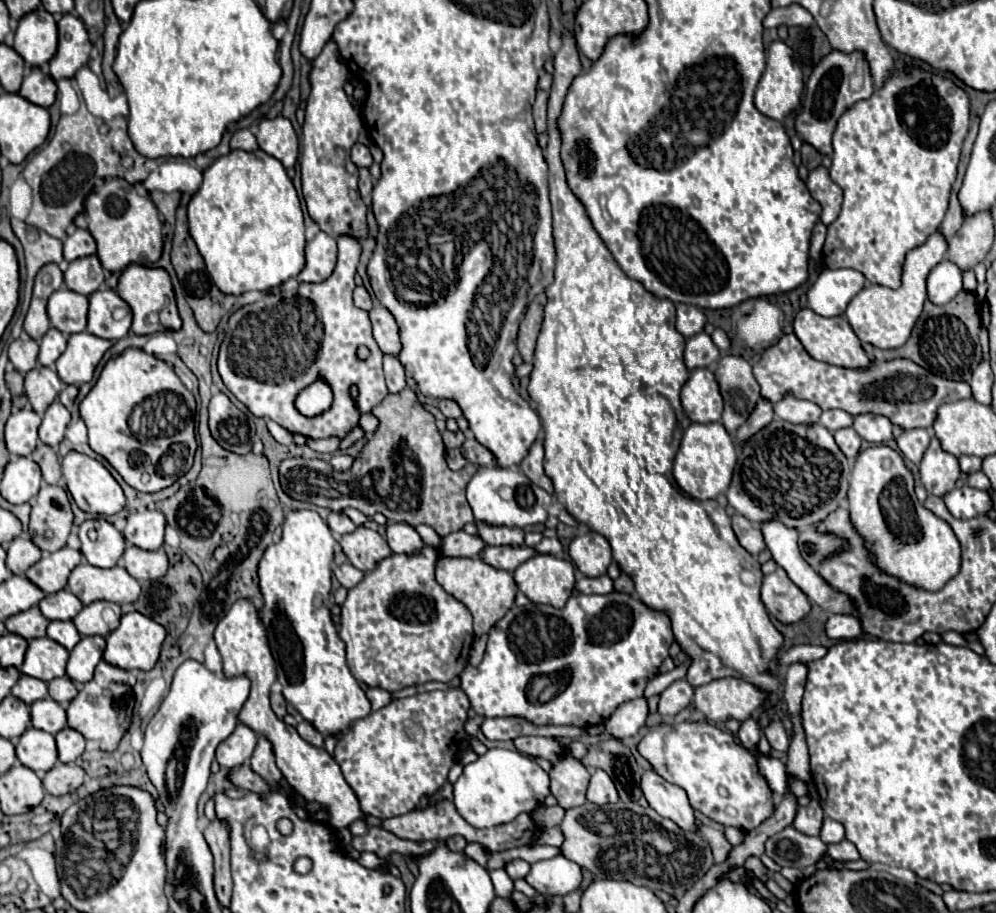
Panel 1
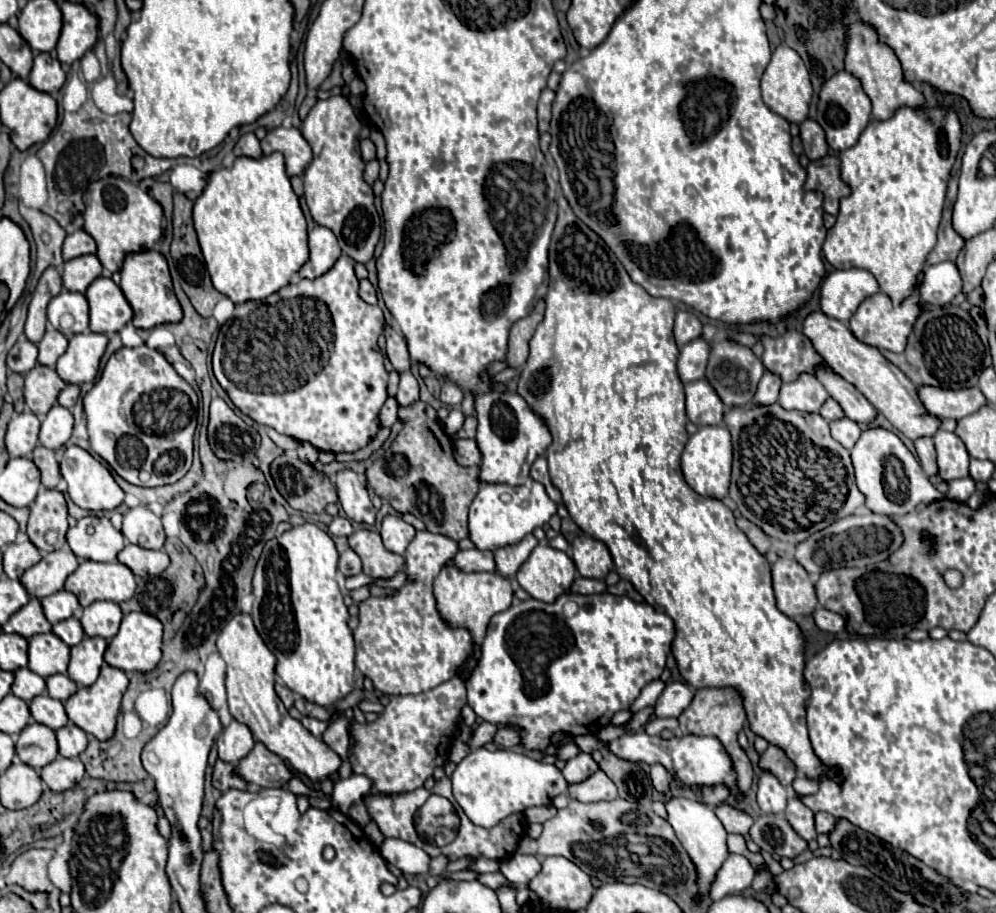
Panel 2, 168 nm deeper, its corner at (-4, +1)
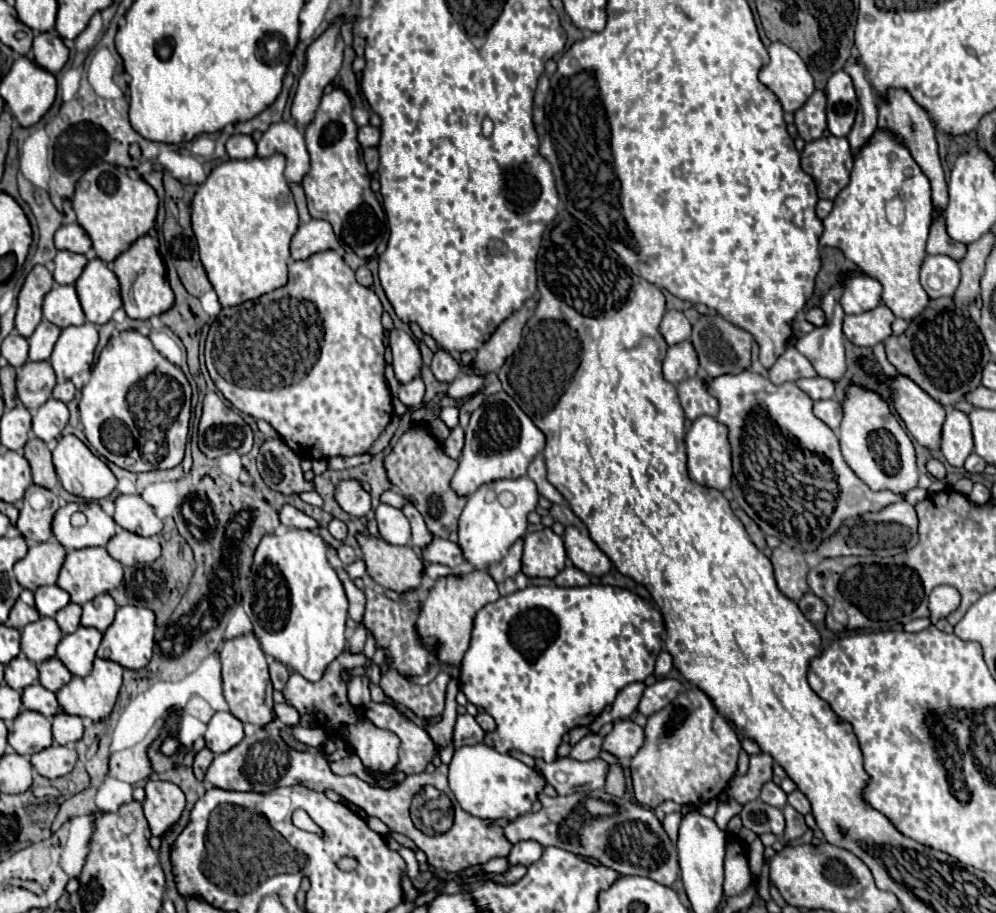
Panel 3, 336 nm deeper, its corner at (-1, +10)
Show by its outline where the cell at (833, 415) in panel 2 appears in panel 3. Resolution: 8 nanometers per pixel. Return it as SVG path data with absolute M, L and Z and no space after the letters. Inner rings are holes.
M814 376L810 380L796 380L798 388L802 388L812 400L826 400L834 396L834 382L822 376Z

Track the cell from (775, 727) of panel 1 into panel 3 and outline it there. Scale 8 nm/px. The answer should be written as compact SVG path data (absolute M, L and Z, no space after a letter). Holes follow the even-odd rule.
M768 754L750 756L750 768L744 776L734 776L728 784L728 796L736 802L746 804L760 796L760 790L766 782L772 780L772 758Z

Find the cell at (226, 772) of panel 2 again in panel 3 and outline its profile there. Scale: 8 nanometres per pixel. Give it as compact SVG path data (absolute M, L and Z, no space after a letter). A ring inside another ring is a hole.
M202 748L200 752L196 752L194 762L192 762L192 770L194 770L194 776L196 776L198 780L204 778L204 772L208 770L208 766L210 766L212 760L214 760L214 754L212 754L208 748Z

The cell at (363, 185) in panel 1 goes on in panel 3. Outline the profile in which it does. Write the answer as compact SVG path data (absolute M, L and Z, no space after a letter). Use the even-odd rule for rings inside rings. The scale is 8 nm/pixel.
M366 148L366 150L364 150L364 162L366 162L366 166L368 166L368 172L374 174L374 172L378 170L378 162L380 162L380 158L378 158L378 148Z

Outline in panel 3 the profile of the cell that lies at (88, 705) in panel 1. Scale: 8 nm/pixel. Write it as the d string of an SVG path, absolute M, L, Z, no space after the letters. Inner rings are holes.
M96 658L92 672L86 678L74 676L70 680L70 684L62 686L56 692L56 698L58 698L58 704L62 706L64 712L76 714L76 716L82 716L82 718L92 718L92 720L98 722L98 720L106 718L112 712L112 706L116 702L120 686L122 686L122 666L116 664L116 662L112 662L112 660Z

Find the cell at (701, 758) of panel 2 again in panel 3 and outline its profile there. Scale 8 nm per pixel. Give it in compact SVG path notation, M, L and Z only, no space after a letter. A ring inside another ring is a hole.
M616 720L612 732L604 738L602 748L614 754L618 760L628 762L644 742L644 730L632 720Z

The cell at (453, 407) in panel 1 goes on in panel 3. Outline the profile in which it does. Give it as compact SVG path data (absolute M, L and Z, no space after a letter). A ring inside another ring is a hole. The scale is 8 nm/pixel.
M438 348L438 352L434 354L430 368L432 368L434 376L436 376L438 380L442 380L442 382L452 382L452 380L460 374L460 364L458 364L458 360L456 360L450 352L446 352L446 350L442 350L442 348Z

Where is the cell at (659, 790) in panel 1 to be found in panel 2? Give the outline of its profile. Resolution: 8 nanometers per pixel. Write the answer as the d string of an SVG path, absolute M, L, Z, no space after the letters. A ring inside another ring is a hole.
M671 797L665 801L665 809L667 809L667 821L669 825L675 829L675 835L679 837L679 841L683 843L683 847L687 849L689 857L693 859L695 867L697 867L697 889L701 895L707 893L717 869L723 865L723 861L727 859L727 845L725 845L725 837L727 831L723 829L721 821L717 819L717 815L713 813L711 807L707 807L705 803L699 803L695 799L689 797Z

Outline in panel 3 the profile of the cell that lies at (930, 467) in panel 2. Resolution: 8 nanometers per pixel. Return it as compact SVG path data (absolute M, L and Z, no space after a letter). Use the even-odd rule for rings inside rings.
M930 458L928 464L926 464L926 468L928 468L928 472L930 472L934 478L938 478L938 480L944 480L944 478L946 478L946 468L944 468L944 464L942 464L940 460Z

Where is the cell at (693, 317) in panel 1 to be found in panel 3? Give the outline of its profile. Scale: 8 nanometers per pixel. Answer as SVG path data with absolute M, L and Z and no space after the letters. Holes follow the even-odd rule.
M670 310L670 312L664 314L658 330L660 330L662 338L666 340L666 344L674 346L674 344L690 338L692 326L690 326L688 318L680 310Z

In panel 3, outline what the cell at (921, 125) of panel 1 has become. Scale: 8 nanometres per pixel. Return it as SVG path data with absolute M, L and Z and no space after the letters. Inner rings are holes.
M878 130L856 156L850 184L834 198L834 210L822 220L824 232L820 246L840 248L860 270L874 276L882 284L882 302L894 316L910 322L930 306L918 274L926 258L926 236L932 212L930 182L910 152L890 132ZM892 198L904 202L904 222L900 226L892 226L886 220L884 206Z

